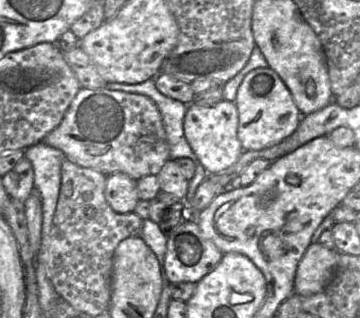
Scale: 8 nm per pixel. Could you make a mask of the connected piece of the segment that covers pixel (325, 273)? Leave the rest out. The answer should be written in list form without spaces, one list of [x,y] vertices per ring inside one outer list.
[[[318,242],[310,243],[295,274],[295,294],[308,297],[322,291],[334,275],[340,253]]]

